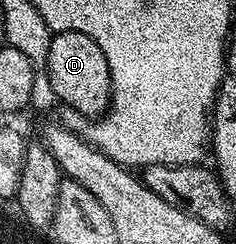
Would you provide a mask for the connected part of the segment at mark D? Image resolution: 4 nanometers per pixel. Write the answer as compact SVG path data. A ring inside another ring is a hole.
M82 31L51 34L47 75L53 95L61 101L59 104L78 111L82 117L99 118L112 100L110 67L106 63L106 55L102 55L102 47L98 47L90 35L82 35Z

